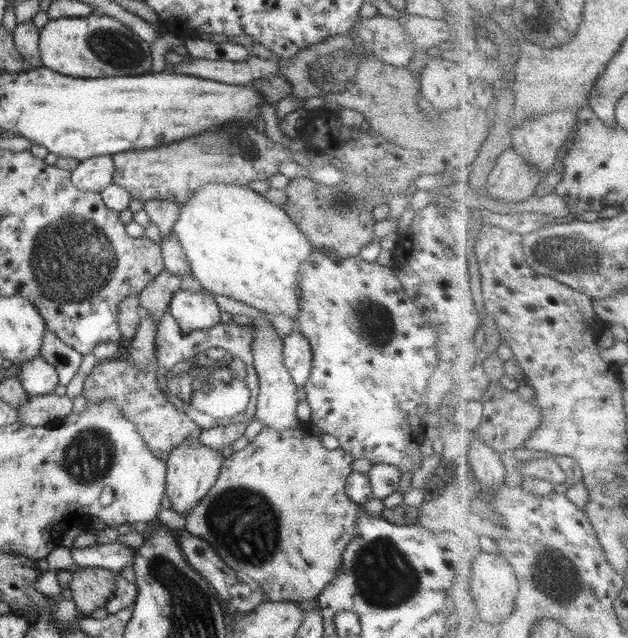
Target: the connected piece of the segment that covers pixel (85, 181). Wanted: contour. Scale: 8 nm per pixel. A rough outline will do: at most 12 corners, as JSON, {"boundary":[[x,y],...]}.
{"boundary":[[112,156],[81,160],[71,183],[100,193],[113,184]]}

